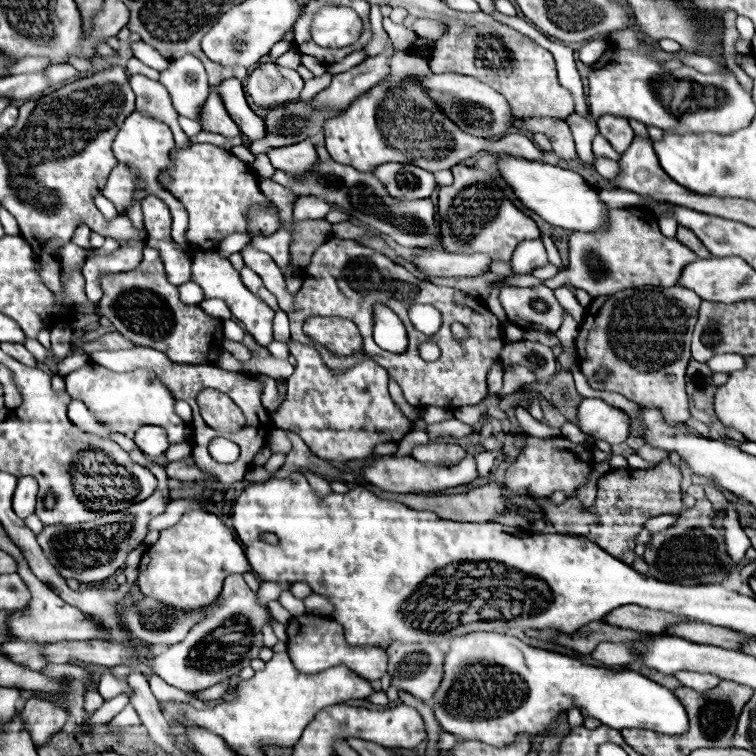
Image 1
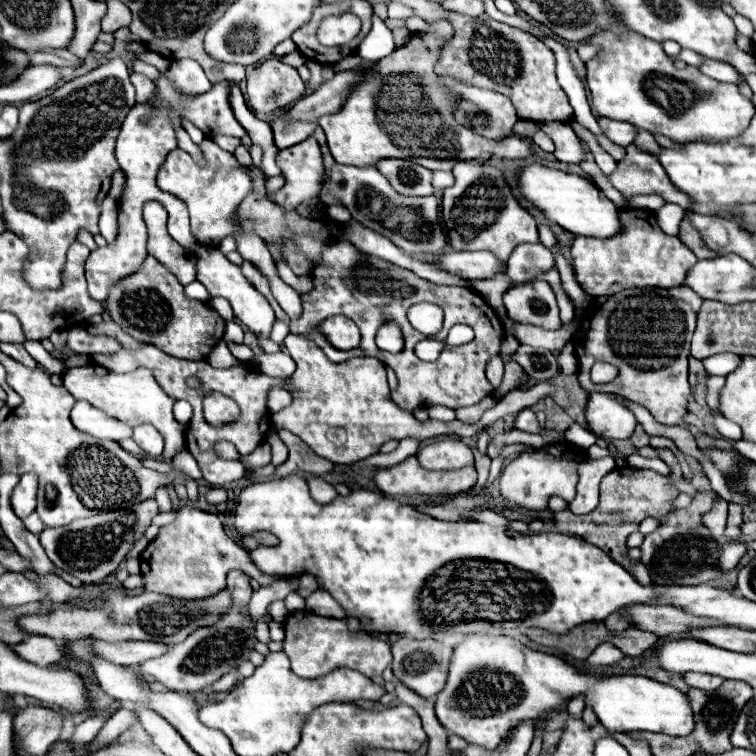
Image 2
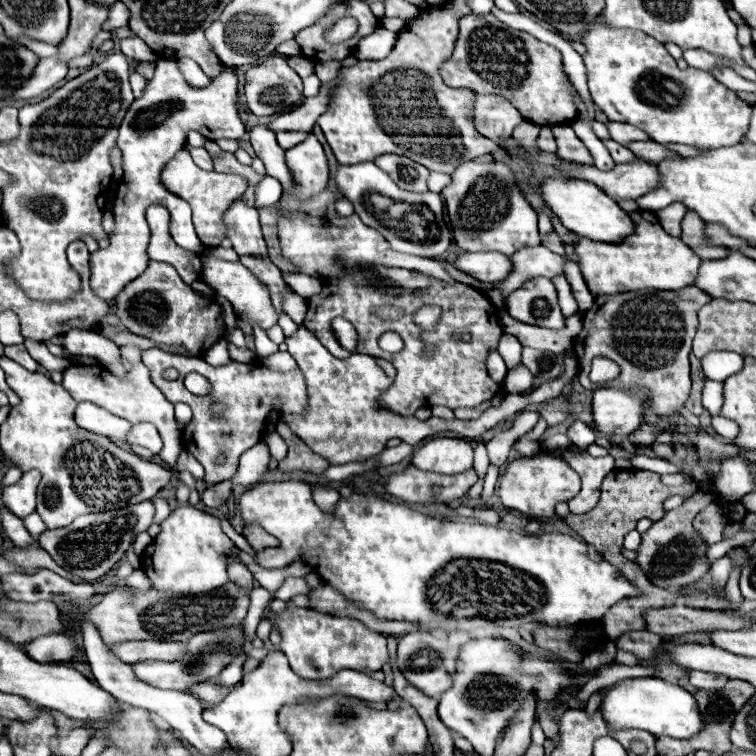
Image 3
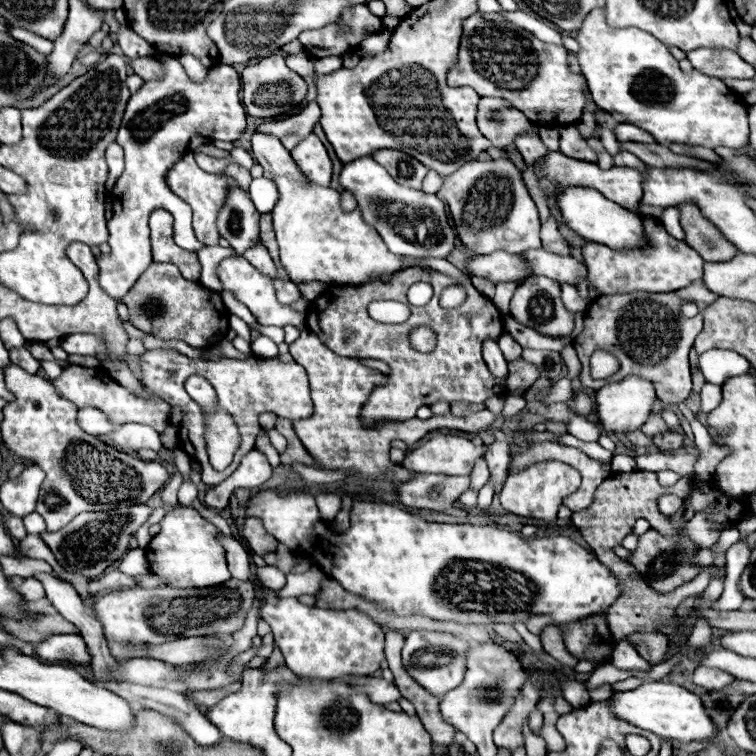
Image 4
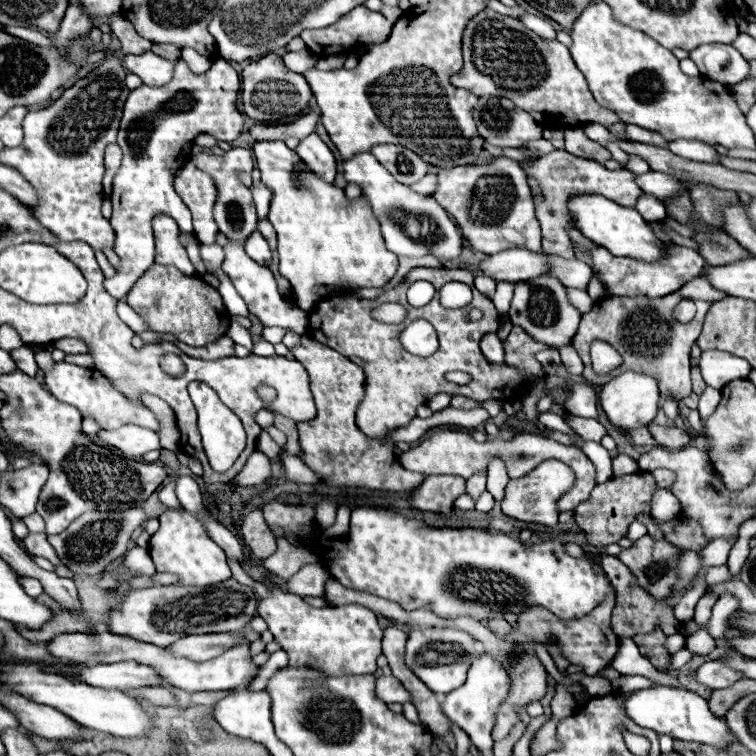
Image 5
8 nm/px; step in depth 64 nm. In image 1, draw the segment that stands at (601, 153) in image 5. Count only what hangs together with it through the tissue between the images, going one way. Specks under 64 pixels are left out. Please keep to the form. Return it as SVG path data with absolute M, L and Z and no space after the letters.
M516 118L514 128L520 130L520 132L532 132L532 134L542 132L542 134L546 134L550 138L552 146L554 146L554 152L562 160L578 158L572 132L570 132L570 128L564 120L556 120L556 118Z

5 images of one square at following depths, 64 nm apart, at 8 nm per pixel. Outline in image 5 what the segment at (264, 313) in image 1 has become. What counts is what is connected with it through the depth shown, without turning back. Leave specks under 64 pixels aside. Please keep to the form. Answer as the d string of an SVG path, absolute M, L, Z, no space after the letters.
M228 240L228 244L224 246L222 270L228 274L228 278L236 286L238 294L248 304L248 310L254 316L258 316L264 326L282 326L282 328L290 328L296 334L304 334L308 330L308 314L304 310L300 310L296 306L288 306L288 302L284 302L284 298L276 290L276 280L274 280L272 272L266 266L252 262L248 258L248 254L244 252L244 244Z

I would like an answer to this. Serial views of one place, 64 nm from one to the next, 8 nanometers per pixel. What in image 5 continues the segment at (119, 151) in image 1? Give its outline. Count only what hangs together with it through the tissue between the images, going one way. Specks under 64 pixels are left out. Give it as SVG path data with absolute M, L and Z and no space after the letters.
M222 58L214 60L212 68L206 74L194 74L190 72L190 68L186 66L186 62L178 62L176 70L174 70L174 78L160 88L152 88L152 86L138 86L134 90L130 90L128 100L124 104L124 114L122 114L122 124L120 124L120 132L118 132L118 146L122 148L122 166L114 176L114 190L112 190L112 228L116 232L116 240L114 240L114 252L120 258L120 266L116 268L116 276L106 278L104 286L108 290L110 296L114 296L116 300L122 300L132 286L136 284L136 280L144 274L144 270L148 270L152 266L154 260L154 244L152 244L152 218L158 214L166 214L172 216L178 222L180 228L180 240L186 244L186 236L192 234L192 216L188 206L182 202L182 198L174 192L174 174L190 160L190 150L192 150L192 140L198 134L216 134L216 138L220 138L222 142L232 142L240 136L242 132L242 124L244 124L244 116L242 112L234 106L236 102L236 94L240 90L240 76L238 72Z

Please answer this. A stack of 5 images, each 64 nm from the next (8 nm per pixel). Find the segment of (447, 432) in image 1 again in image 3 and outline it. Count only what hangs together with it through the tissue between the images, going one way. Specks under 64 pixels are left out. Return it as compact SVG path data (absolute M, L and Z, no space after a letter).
M298 328L298 332L292 338L286 338L287 351L292 354L292 358L300 366L306 378L308 386L308 410L306 414L300 416L280 416L286 424L290 424L292 432L304 440L304 444L324 460L328 460L330 466L340 466L340 464L350 464L350 462L366 462L374 456L380 456L386 450L386 442L390 438L400 438L406 442L420 442L426 436L450 430L458 432L468 438L480 438L486 430L494 428L500 420L514 416L522 412L528 404L536 402L546 402L550 398L556 398L558 392L562 390L562 380L552 380L548 384L542 384L536 388L528 398L524 394L508 394L500 408L488 408L484 410L478 418L474 420L442 420L442 418L428 418L428 420L418 420L418 418L400 418L398 414L392 414L388 410L376 410L376 398L380 396L382 390L386 390L392 380L382 372L382 368L374 362L372 356L364 354L352 354L346 360L334 358L318 340L316 336L306 330Z

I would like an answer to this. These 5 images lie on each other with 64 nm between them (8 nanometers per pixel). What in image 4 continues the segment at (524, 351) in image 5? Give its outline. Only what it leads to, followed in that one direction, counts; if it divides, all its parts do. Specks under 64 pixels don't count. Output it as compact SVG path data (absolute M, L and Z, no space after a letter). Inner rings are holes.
M576 314L576 326L574 326L574 334L568 336L566 340L552 340L552 338L544 338L542 334L536 334L532 328L526 328L522 324L518 324L514 318L504 316L504 326L508 330L508 334L514 338L516 344L520 344L522 348L528 350L562 350L564 346L570 346L570 342L576 338L576 334L580 334L582 330L582 318L584 314ZM524 358L510 360L508 362L508 392L514 396L520 396L524 390L528 390L538 380L538 370L534 364L526 362Z

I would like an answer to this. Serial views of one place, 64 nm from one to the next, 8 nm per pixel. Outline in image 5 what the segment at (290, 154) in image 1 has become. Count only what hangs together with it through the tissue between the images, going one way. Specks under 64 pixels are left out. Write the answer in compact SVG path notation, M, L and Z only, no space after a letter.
M310 134L308 138L300 140L296 152L300 154L300 158L308 164L308 168L314 174L320 174L320 178L324 178L326 182L334 182L334 178L336 178L336 158L318 134Z

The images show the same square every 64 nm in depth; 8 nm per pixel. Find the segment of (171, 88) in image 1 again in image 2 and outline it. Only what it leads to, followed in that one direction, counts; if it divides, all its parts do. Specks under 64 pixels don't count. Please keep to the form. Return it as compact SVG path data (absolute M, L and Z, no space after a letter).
M190 58L172 62L168 74L176 82L176 86L180 86L180 90L184 90L186 94L202 94L204 90L208 90L208 86L212 86L212 82L202 72L200 64Z

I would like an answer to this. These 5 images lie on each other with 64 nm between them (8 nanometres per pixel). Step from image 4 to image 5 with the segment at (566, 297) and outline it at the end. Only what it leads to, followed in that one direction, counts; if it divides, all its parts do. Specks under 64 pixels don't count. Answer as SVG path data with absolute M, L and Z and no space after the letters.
M568 290L568 298L570 298L570 302L584 314L584 312L588 312L588 310L592 310L594 308L594 300L588 296L588 292L580 292L580 290Z

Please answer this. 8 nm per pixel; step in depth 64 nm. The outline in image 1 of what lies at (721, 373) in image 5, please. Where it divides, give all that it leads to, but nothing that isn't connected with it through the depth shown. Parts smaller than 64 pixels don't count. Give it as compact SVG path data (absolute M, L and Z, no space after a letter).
M720 354L716 358L712 358L712 362L708 362L708 368L712 372L736 372L740 368L744 368L744 358L740 358L740 354Z

